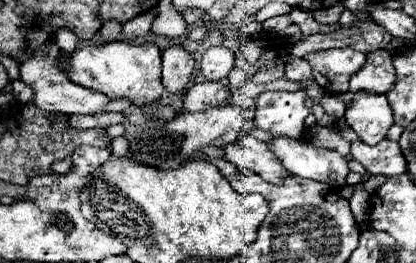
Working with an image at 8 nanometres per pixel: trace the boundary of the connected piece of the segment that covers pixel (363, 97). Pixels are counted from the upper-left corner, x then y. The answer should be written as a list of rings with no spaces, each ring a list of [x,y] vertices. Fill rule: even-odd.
[[[367,92],[355,94],[355,100],[347,108],[345,116],[347,124],[355,130],[355,134],[365,144],[371,146],[379,144],[387,136],[387,130],[393,124],[387,96],[379,94],[367,94]]]

